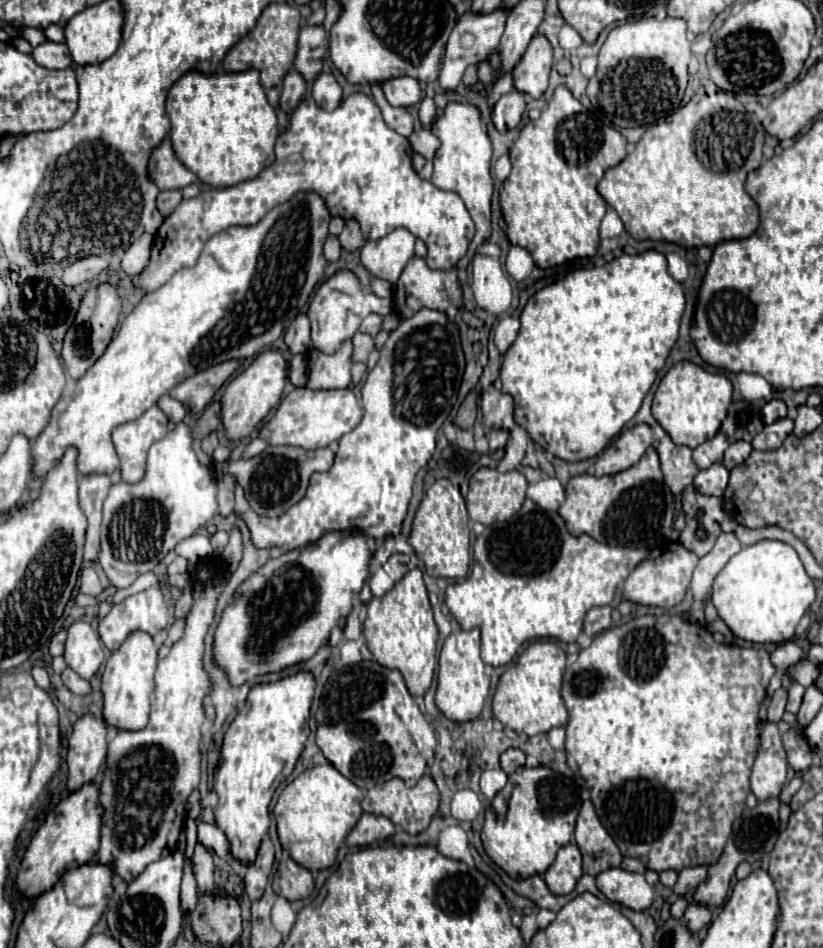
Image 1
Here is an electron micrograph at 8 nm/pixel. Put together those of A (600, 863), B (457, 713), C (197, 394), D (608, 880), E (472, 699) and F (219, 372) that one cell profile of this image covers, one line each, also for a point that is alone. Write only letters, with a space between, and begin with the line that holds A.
A
B E
C F
D

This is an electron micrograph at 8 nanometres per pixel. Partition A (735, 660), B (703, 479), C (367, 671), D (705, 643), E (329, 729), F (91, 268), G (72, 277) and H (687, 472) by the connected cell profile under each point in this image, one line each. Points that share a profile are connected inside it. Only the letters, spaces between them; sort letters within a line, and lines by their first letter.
A D
B
C E
F G
H

